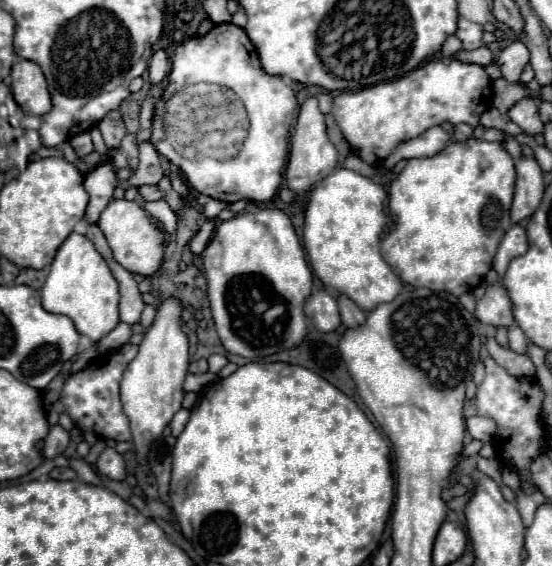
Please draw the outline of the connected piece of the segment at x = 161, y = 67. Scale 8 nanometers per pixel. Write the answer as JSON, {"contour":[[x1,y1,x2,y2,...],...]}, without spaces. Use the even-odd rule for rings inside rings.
{"contour":[[159,49,151,55,151,61,149,61,151,83,161,83,167,75,169,75,169,55,167,55,167,51]]}

